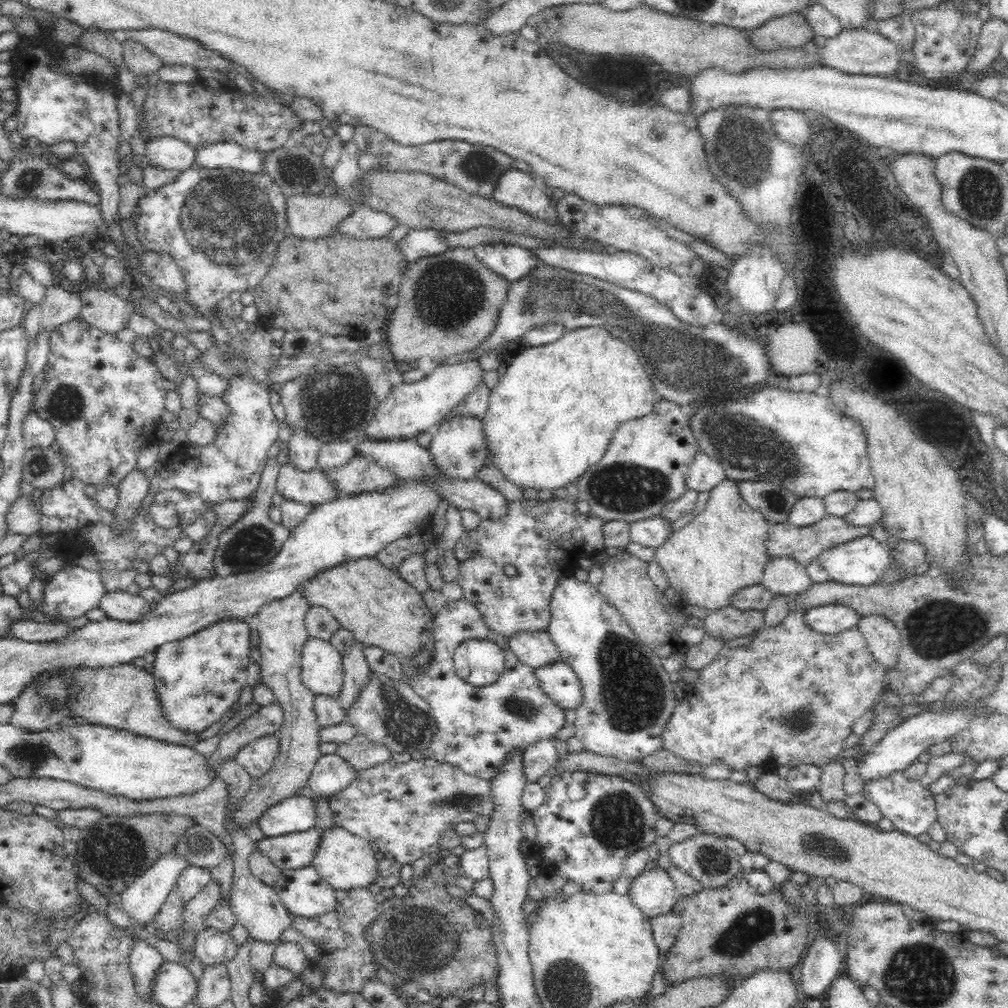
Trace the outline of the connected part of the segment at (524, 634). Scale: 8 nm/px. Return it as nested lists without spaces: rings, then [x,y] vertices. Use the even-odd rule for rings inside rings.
[[[521,631],[506,637],[506,641],[518,660],[533,669],[560,660],[560,653],[546,631]]]

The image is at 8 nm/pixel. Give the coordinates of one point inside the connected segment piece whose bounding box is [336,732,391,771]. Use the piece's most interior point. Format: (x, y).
(360, 751)

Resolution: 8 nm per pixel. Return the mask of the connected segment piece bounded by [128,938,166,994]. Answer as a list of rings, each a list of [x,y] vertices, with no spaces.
[[[134,938],[128,961],[135,984],[152,994],[152,984],[154,984],[158,968],[166,962],[162,955],[156,947],[146,943],[144,939]]]

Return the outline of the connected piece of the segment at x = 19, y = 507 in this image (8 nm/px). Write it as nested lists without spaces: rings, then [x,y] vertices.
[[[21,495],[6,512],[7,532],[31,535],[39,531],[40,510],[36,496]]]

